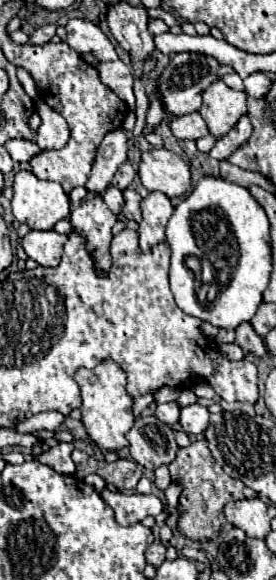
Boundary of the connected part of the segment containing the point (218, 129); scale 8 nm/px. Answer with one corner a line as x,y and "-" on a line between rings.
221,79
205,89
199,113
213,137
223,137
247,113
245,99
247,95
243,91
233,91

